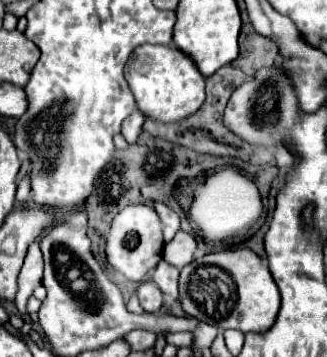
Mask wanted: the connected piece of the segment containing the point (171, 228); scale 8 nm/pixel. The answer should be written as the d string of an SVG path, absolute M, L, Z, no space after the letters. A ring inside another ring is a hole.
M153 203L155 211L159 213L161 221L163 221L163 231L165 231L165 241L171 241L175 237L175 233L179 231L179 215L169 209L165 203Z

